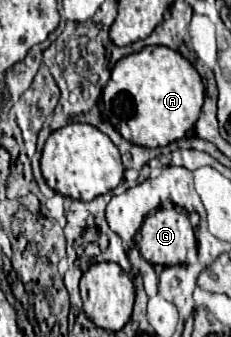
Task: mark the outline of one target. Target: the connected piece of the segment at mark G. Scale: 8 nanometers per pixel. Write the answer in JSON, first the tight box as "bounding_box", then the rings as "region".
{"bounding_box":[138,209,196,265],"region":[[[158,209],[152,215],[146,215],[142,229],[140,229],[140,243],[138,249],[146,261],[152,265],[182,265],[186,261],[186,253],[196,247],[196,237],[194,229],[188,221],[188,213],[182,209]]]}

